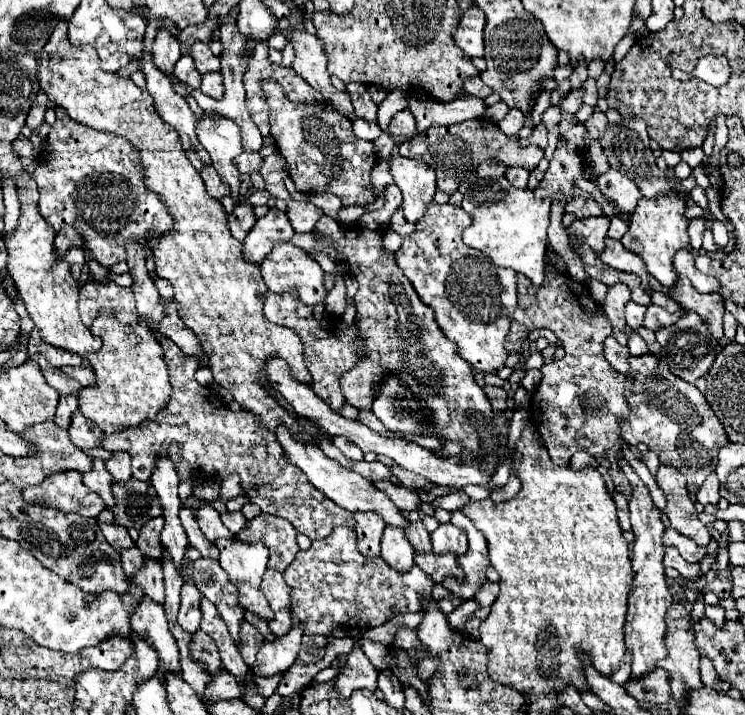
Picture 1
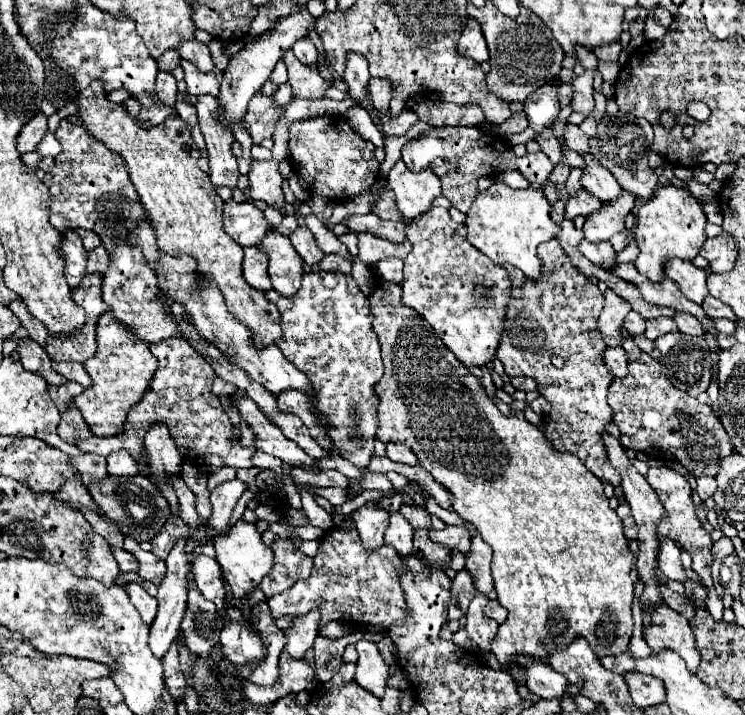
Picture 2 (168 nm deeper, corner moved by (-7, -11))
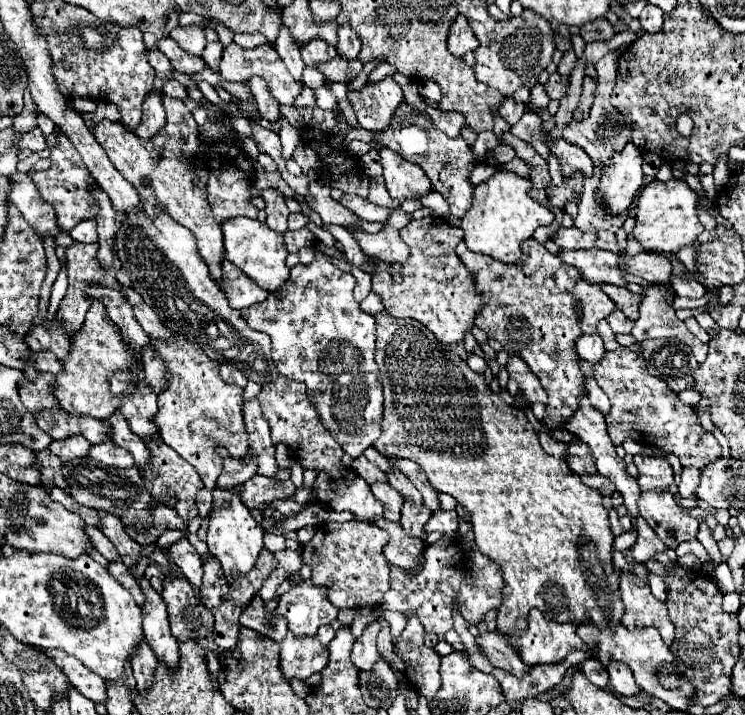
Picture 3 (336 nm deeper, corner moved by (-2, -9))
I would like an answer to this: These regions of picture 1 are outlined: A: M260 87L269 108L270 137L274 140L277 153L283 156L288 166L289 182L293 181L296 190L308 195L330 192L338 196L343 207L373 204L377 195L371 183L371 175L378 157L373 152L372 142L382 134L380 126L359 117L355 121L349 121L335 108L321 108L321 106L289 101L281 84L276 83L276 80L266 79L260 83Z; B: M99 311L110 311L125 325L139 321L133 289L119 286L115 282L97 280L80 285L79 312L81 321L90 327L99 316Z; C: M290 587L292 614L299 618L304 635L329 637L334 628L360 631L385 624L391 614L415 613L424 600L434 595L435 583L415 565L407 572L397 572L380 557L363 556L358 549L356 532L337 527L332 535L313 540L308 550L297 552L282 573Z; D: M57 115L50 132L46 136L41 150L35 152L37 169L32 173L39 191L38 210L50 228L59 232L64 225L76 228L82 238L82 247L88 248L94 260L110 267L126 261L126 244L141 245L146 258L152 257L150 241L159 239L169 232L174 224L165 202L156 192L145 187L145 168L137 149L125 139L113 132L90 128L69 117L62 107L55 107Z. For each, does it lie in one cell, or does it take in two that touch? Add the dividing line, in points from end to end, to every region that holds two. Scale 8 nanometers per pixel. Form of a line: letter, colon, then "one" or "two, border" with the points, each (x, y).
A: two, border (352, 121), (351, 126), (354, 133), (359, 138), (366, 139), (371, 143)
B: one
C: one
D: one

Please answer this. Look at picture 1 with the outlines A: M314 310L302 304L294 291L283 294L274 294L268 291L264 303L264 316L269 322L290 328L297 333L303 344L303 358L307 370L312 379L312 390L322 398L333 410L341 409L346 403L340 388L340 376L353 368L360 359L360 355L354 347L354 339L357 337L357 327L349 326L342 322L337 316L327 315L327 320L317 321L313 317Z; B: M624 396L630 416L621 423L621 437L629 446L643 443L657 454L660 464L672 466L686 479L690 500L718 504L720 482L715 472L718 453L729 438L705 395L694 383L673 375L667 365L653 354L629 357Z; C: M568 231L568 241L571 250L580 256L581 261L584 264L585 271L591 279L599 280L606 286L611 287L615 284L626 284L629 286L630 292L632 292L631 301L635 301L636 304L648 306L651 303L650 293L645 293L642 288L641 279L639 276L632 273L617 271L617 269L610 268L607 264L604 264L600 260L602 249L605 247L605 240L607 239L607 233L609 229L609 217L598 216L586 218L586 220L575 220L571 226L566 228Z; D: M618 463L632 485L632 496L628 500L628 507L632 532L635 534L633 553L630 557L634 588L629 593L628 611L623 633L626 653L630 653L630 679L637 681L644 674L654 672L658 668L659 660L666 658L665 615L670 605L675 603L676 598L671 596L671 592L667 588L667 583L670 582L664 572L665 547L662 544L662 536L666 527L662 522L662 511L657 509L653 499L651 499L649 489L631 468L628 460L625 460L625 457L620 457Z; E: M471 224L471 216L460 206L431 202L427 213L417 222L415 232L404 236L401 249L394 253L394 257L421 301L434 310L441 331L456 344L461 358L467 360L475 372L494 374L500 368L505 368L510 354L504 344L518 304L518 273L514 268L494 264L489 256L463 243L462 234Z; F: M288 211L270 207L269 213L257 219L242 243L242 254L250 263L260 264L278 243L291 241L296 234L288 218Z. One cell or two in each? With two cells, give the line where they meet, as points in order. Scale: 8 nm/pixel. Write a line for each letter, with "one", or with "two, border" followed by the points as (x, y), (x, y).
A: one
B: two, border (714, 472), (698, 488), (696, 494), (698, 500)
C: two, border (580, 255), (576, 251), (576, 247), (581, 240), (599, 257)
D: one
E: one
F: one

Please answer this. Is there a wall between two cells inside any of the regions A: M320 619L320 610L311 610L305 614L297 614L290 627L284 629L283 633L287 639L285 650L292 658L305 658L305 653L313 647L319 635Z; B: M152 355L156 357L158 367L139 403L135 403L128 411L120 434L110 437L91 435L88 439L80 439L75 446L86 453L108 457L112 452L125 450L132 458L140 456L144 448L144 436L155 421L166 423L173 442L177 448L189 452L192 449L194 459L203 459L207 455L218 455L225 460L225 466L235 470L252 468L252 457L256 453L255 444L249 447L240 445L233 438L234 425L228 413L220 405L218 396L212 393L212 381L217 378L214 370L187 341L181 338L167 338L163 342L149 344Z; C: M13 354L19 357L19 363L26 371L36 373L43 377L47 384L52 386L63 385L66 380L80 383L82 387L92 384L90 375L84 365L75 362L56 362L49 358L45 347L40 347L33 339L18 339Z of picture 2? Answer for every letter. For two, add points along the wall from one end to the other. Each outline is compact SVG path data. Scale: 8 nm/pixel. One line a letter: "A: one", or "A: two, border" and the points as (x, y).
A: one
B: one
C: two, border (52, 360), (51, 366), (67, 379)

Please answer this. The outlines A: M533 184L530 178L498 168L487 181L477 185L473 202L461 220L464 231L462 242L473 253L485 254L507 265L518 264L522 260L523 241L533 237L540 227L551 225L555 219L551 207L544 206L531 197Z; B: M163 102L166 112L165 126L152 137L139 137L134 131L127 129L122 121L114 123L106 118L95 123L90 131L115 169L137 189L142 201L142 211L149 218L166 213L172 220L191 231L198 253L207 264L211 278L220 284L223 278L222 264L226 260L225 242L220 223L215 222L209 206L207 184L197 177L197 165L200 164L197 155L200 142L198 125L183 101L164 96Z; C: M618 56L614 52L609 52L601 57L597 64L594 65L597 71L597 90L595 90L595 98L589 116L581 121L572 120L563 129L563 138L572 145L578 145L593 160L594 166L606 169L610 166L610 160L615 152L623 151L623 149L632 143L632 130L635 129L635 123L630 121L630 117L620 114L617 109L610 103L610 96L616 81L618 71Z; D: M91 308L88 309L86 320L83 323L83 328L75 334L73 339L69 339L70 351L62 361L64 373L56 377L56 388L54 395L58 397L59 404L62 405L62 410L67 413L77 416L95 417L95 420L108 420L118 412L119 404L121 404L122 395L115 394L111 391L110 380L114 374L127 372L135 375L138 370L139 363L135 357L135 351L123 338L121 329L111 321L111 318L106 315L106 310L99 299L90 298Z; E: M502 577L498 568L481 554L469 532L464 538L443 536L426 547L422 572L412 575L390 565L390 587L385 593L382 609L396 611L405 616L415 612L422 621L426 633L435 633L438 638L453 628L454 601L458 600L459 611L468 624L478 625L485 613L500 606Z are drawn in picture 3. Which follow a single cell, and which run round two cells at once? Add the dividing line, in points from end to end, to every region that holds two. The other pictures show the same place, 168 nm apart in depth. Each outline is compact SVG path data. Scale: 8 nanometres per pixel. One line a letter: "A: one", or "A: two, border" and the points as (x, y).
A: one
B: one
C: one
D: one
E: one

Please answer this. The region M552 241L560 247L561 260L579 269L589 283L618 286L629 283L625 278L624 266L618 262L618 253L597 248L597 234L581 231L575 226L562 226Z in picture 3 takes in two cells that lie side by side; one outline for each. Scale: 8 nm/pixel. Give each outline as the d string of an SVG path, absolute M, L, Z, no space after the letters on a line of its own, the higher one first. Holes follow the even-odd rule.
M562 226L562 230L554 234L552 241L560 247L560 250L577 251L597 248L598 237L593 232L581 231L575 226L568 228Z
M598 248L568 251L560 250L559 257L568 265L574 265L583 274L584 280L591 284L609 283L625 286L625 269L618 262L618 253Z

